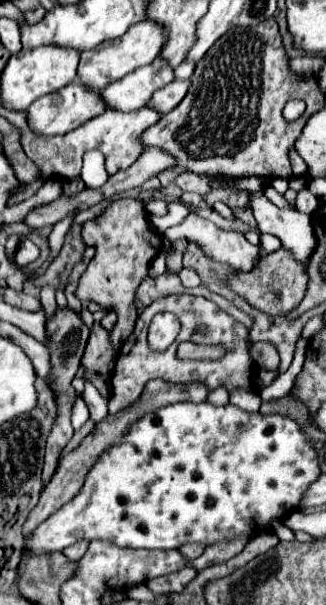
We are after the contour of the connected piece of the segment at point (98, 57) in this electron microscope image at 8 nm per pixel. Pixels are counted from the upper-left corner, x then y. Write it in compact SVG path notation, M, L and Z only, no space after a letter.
M141 21L137 25L133 25L123 37L117 37L115 41L105 41L103 45L97 45L95 49L87 49L81 53L81 61L79 61L79 77L81 83L87 85L89 89L101 91L105 89L109 83L123 79L127 73L135 71L137 67L143 67L147 63L151 63L163 49L163 45L167 43L167 29L155 21Z

